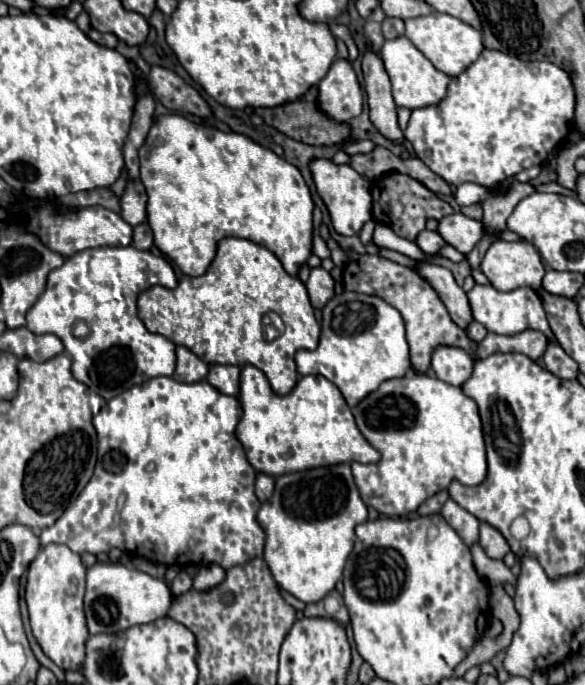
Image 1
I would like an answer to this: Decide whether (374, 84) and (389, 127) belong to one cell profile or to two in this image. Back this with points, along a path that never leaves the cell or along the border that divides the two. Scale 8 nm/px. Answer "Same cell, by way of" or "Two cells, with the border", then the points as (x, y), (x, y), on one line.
Same cell, by way of (386, 118)

